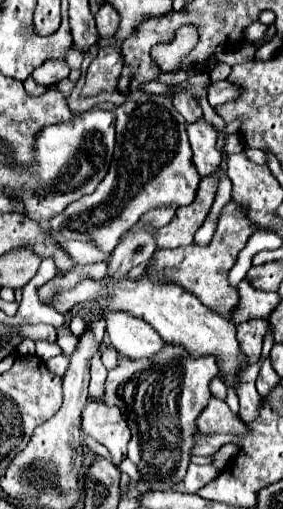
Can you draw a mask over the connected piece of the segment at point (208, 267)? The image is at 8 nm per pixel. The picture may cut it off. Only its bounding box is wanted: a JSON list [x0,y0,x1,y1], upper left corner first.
[145,202,261,316]

